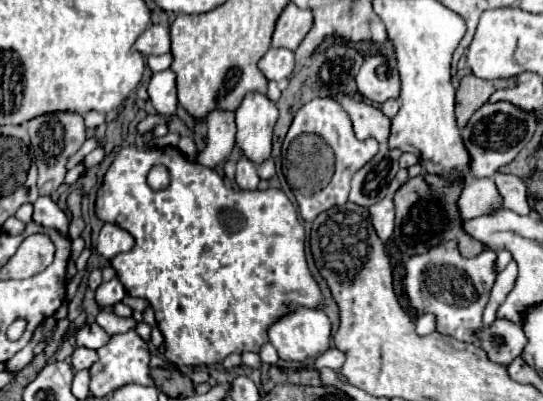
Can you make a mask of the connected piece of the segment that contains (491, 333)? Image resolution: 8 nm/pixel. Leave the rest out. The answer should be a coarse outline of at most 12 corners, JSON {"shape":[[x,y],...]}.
{"shape":[[496,317],[478,329],[488,359],[510,365],[526,345],[520,325]]}

